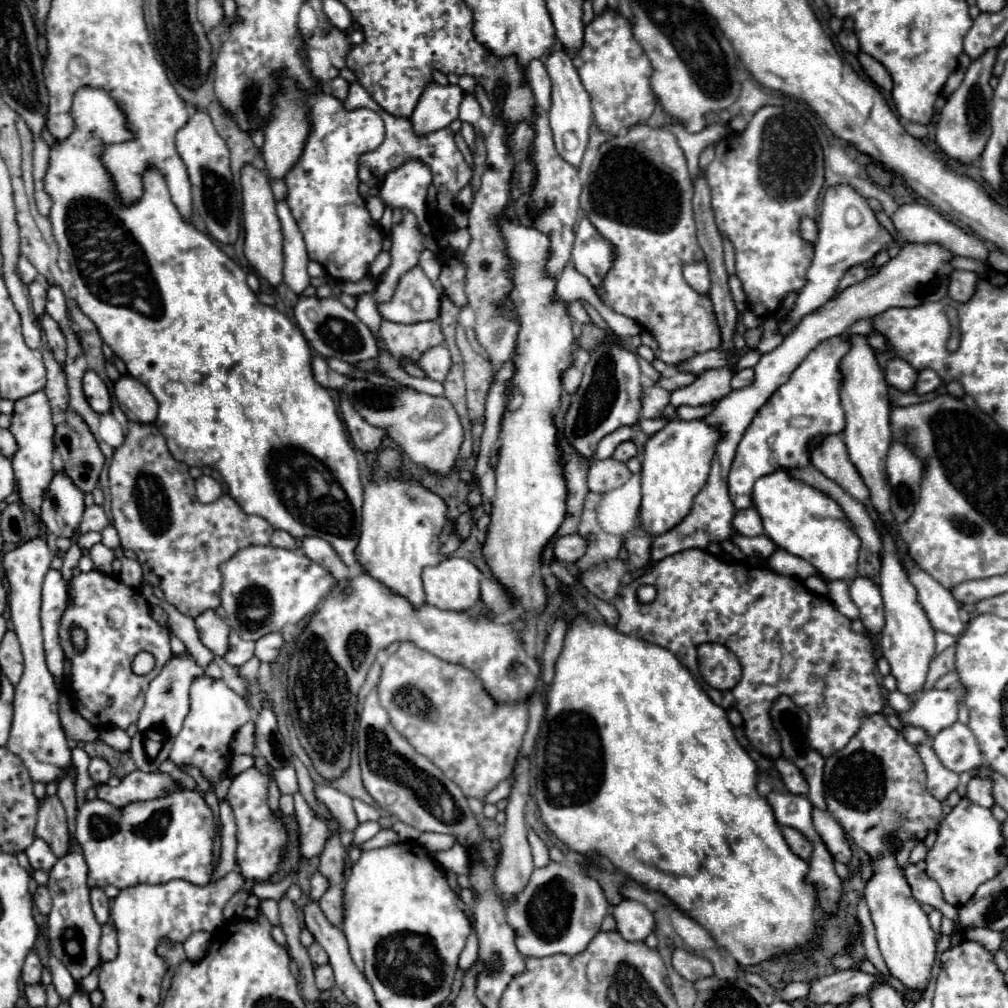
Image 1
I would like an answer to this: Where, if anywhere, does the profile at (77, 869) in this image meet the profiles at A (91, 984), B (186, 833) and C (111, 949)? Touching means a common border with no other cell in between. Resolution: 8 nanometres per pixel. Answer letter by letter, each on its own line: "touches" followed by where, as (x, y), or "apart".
A: touches (90, 971)
B: touches (85, 863)
C: touches (98, 944)

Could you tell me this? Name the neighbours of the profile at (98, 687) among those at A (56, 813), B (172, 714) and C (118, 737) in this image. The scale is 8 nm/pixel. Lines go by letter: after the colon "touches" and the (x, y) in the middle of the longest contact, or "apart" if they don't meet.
A: apart
B: touches (147, 688)
C: touches (112, 725)

